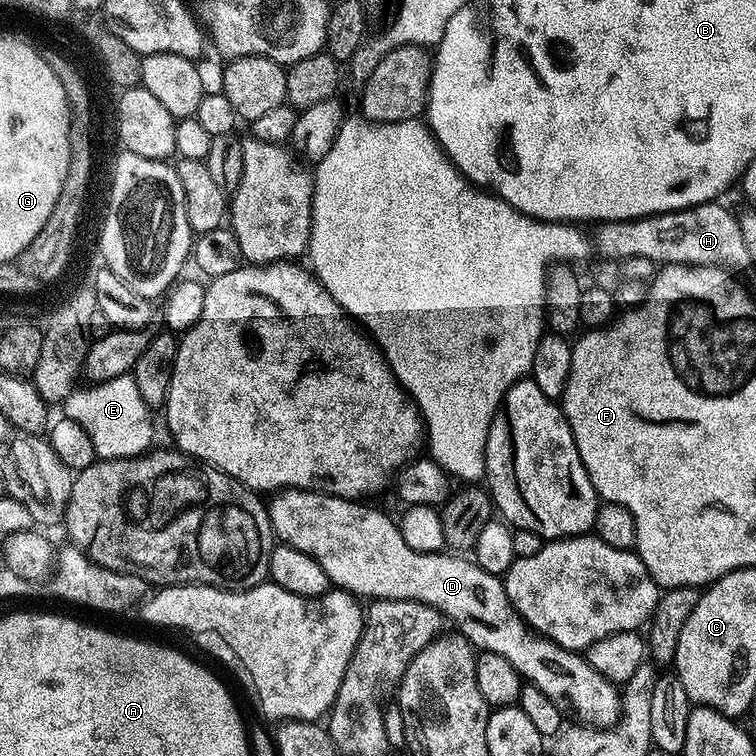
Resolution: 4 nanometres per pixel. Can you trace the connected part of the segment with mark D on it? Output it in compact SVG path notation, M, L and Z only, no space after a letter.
M285 488L277 491L275 495L267 501L266 507L268 510L268 517L272 523L272 531L275 539L281 544L289 544L294 546L294 550L302 550L302 554L310 554L318 562L318 566L322 566L322 570L326 570L329 581L337 589L351 592L357 598L365 598L369 601L374 600L413 600L419 604L428 604L432 608L439 610L441 617L453 620L454 623L460 624L458 631L461 636L472 643L472 647L477 650L485 652L493 652L494 654L502 654L502 658L506 658L506 662L510 662L510 666L514 666L514 670L518 670L518 674L527 683L538 686L538 690L542 690L542 694L546 694L554 702L554 706L558 706L560 711L565 714L577 716L575 718L581 725L591 725L595 728L606 728L616 723L616 719L620 715L621 708L621 693L618 691L617 685L613 684L611 680L607 680L602 674L598 674L598 670L594 670L594 666L588 664L587 659L580 652L572 652L569 648L558 646L558 642L554 642L550 638L541 636L540 633L535 632L534 629L529 628L525 624L524 619L518 614L518 610L514 610L514 606L510 602L510 598L506 594L506 586L503 579L494 574L490 574L486 570L482 570L482 566L476 564L475 559L465 558L460 554L449 554L447 551L441 550L438 552L419 552L418 550L410 550L410 546L406 546L406 538L402 538L400 533L399 523L395 519L392 520L384 512L379 512L376 508L367 508L367 503L357 502L354 500L345 500L343 496L330 496L327 492L313 492L307 488Z

